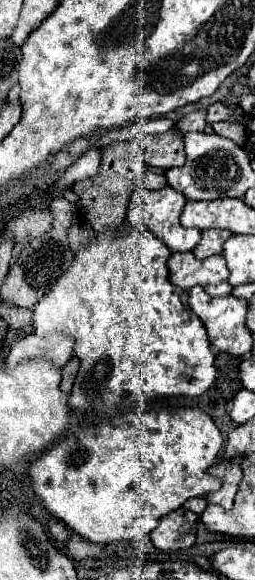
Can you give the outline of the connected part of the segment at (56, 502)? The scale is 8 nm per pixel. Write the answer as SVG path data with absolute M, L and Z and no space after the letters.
M198 407L128 411L66 435L28 467L28 477L44 507L82 539L133 543L148 536L160 517L182 507L186 499L218 489L220 483L206 469L222 443L218 427Z

